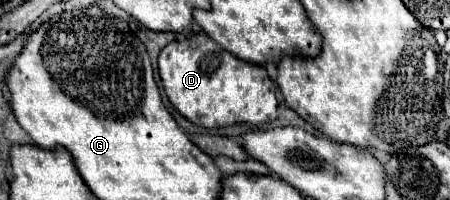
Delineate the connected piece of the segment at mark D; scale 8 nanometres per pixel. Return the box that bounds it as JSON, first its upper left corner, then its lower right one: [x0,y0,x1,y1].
[159,33,277,129]

